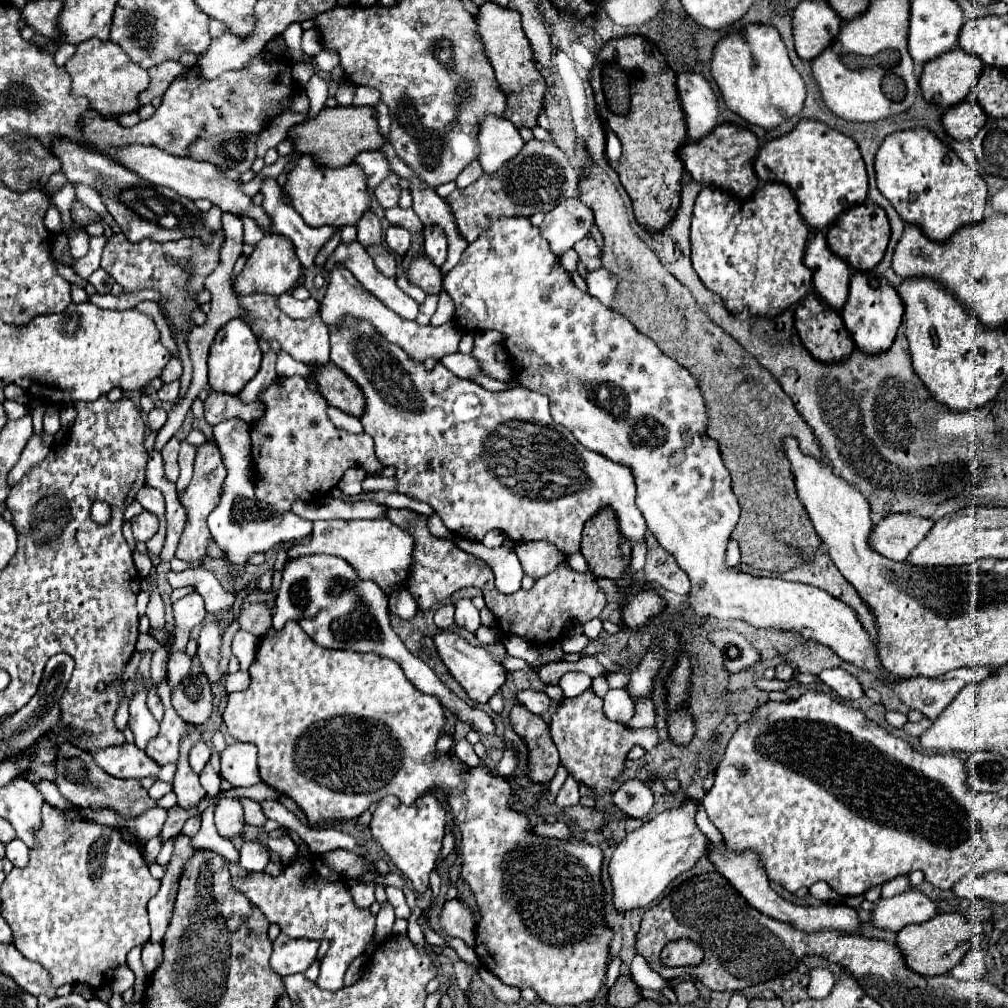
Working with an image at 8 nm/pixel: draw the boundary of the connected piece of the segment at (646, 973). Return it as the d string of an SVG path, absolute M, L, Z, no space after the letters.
M635 955L633 963L631 963L631 975L633 975L633 981L641 987L641 989L655 989L655 991L663 991L663 989L675 989L679 983L685 983L685 981L691 981L691 983L697 983L697 977L693 975L679 975L672 980L665 980L659 973L651 971L645 957L643 955Z

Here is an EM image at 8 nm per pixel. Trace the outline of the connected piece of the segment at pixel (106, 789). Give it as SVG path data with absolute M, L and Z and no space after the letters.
M63 743L57 749L55 785L57 785L59 793L73 805L91 807L91 809L115 809L127 817L137 817L143 811L155 807L155 803L157 803L155 799L149 797L147 789L141 787L141 783L137 779L111 777L101 767L97 767L89 755L85 755L81 749L77 749L75 745L69 745L69 743Z

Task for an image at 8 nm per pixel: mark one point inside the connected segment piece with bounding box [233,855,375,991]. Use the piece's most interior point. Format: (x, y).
(308, 900)

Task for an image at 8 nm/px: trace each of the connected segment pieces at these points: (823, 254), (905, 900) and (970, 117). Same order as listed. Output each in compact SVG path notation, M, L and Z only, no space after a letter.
M815 231L805 251L805 265L813 271L813 291L833 309L841 309L849 295L849 265L833 255L825 243L825 235Z
M911 887L895 897L881 899L873 909L873 923L881 929L901 931L905 925L923 923L937 913L937 903Z
M967 99L955 107L949 107L941 119L945 133L957 141L973 139L973 135L985 125L985 121L987 115L975 99Z

